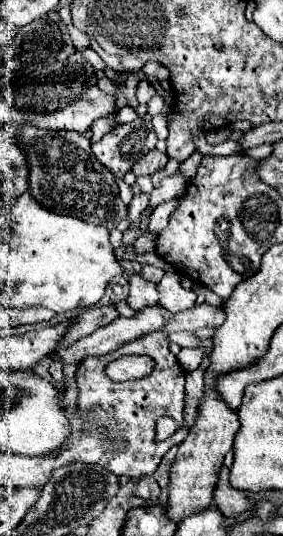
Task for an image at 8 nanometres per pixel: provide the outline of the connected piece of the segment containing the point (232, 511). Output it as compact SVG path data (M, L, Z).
M222 466L220 474L218 474L218 484L214 488L214 502L216 506L230 518L240 516L242 512L252 512L254 506L252 502L246 498L244 492L234 490L228 482L228 468Z

